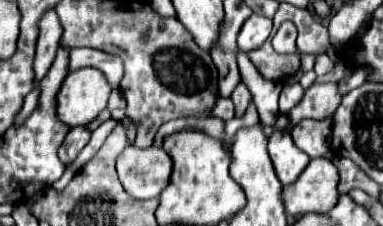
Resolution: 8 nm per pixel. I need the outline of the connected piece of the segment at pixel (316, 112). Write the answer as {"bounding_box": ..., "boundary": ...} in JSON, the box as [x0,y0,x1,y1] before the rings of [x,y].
{"bounding_box":[288,83,340,125],"boundary":[[[322,83],[322,85],[312,85],[306,89],[304,99],[288,111],[292,125],[310,117],[310,119],[328,119],[336,113],[336,107],[340,105],[340,91],[338,83]]]}

